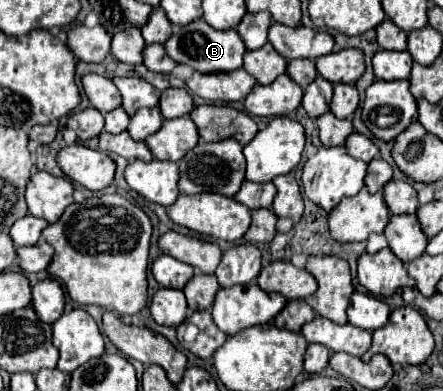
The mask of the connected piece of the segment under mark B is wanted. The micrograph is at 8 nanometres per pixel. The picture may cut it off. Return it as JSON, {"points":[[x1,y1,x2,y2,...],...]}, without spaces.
{"points":[[202,18,176,28,164,48,176,62,188,64,198,72,230,72,242,68,242,56,246,52,246,46,236,30,216,30]]}

